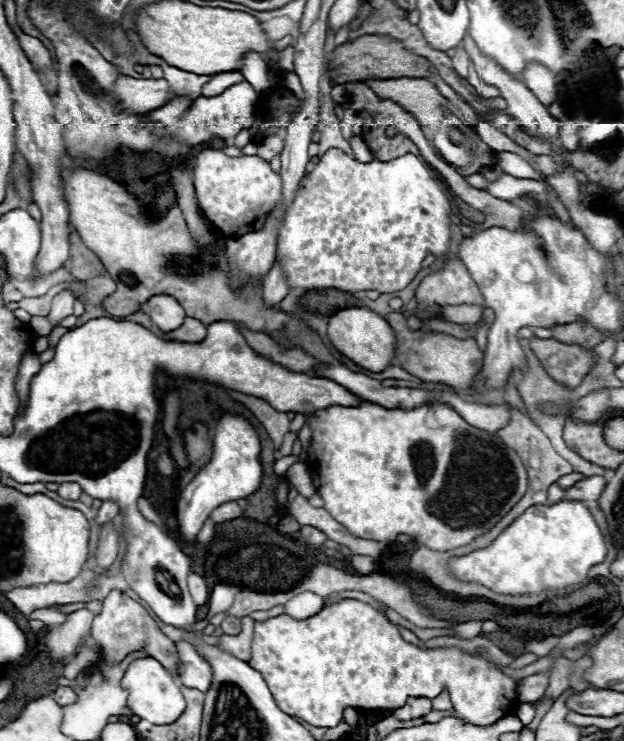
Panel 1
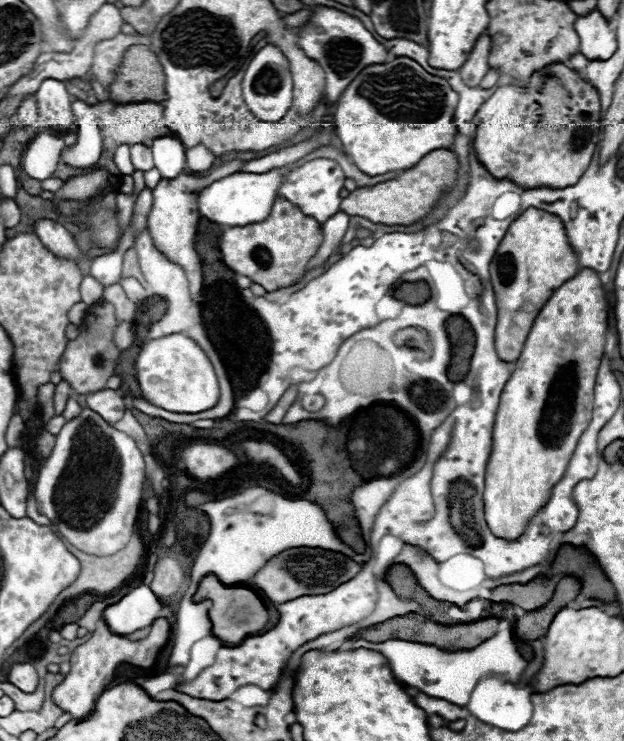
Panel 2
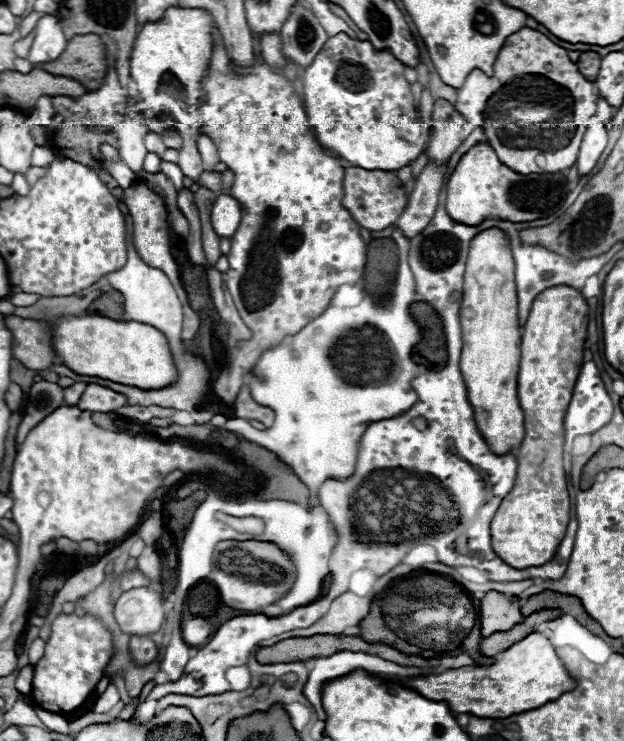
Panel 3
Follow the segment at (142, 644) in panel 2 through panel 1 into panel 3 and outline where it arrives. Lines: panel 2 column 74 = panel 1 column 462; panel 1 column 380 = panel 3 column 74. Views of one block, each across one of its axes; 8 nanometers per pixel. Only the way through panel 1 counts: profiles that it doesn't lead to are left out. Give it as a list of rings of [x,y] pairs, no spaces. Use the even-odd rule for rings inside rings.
[[[60,614],[52,622],[52,632],[46,642],[44,656],[34,666],[32,698],[36,706],[56,714],[64,714],[78,708],[102,678],[104,666],[108,664],[112,652],[114,648],[110,632],[98,618],[90,614],[86,616]]]

